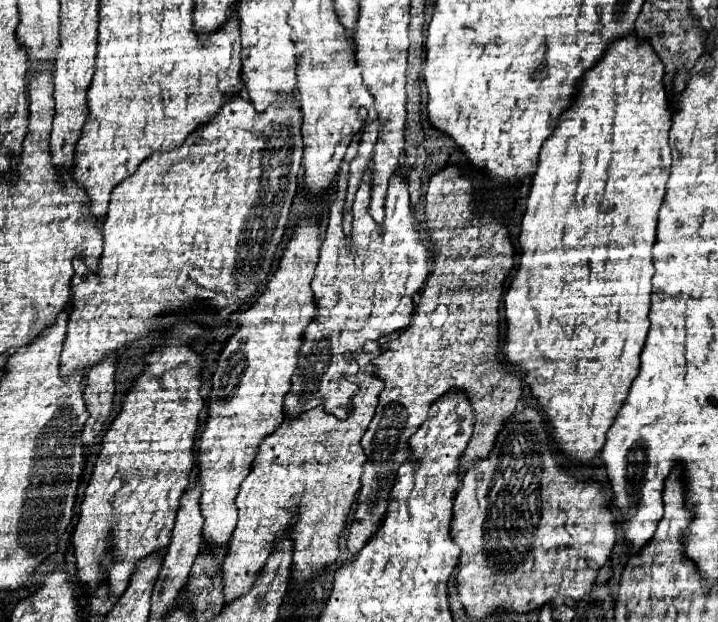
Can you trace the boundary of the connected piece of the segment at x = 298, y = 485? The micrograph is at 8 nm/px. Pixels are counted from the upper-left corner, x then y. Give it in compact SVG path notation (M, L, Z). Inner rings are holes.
M369 341L357 357L359 371L351 381L359 391L351 397L347 419L341 421L335 415L325 413L323 407L315 407L301 413L297 419L283 421L259 447L255 465L237 495L239 521L221 567L225 603L239 599L239 595L253 587L267 557L275 549L275 541L285 533L293 533L291 577L297 583L307 583L313 575L323 575L327 567L339 559L339 537L355 501L355 493L361 487L365 465L361 437L375 415L377 397L383 389L383 383L373 375L375 367L371 365L379 351L379 343Z

